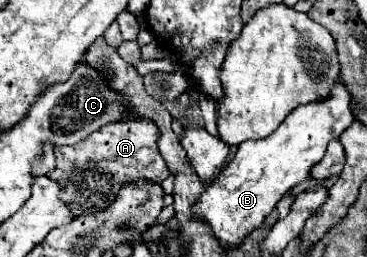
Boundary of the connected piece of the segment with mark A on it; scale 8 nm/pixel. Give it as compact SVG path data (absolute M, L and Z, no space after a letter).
M141 118L105 124L105 128L89 134L73 146L57 146L55 158L57 166L47 176L63 186L61 200L69 204L73 218L105 210L117 198L121 186L129 182L147 180L161 184L169 176L169 170L157 150L157 128L153 122Z

